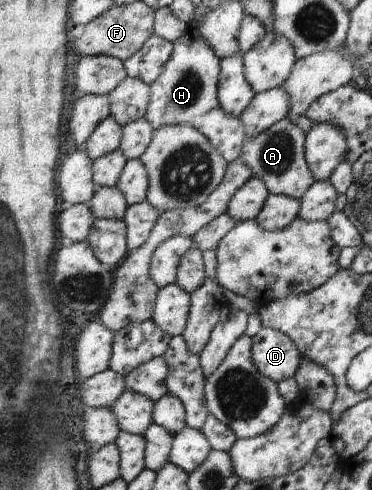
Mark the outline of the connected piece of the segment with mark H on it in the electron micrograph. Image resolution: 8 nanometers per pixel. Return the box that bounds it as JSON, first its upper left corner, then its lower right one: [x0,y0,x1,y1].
[145,23,245,164]

